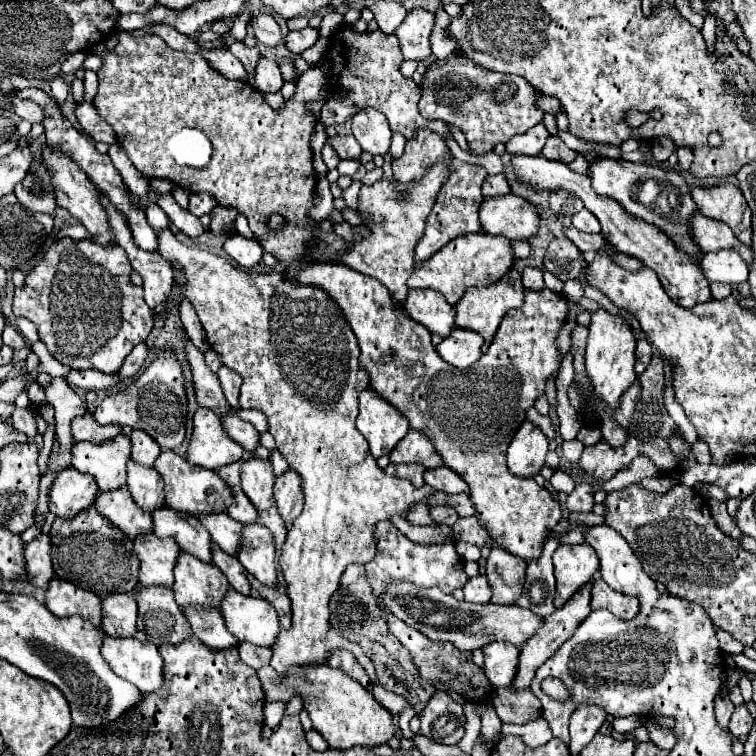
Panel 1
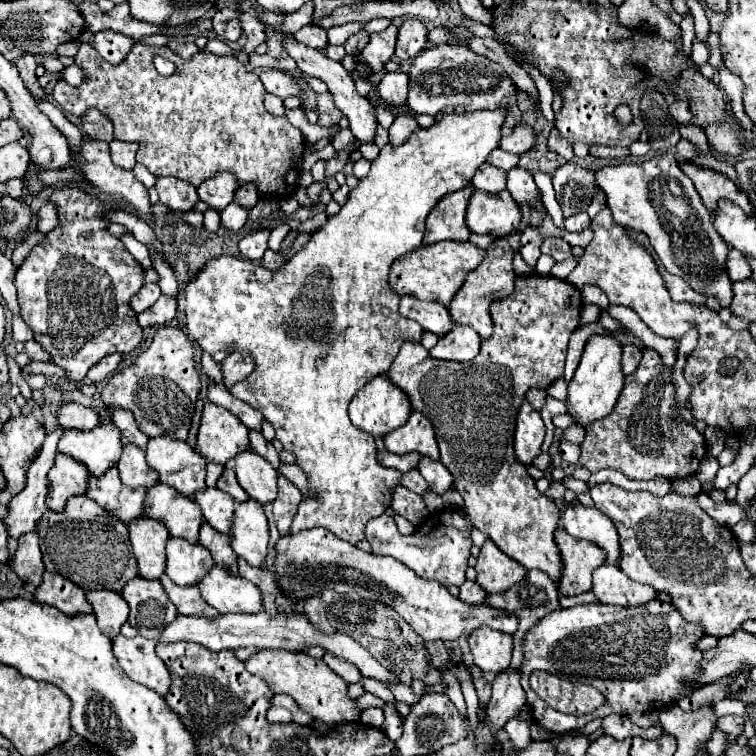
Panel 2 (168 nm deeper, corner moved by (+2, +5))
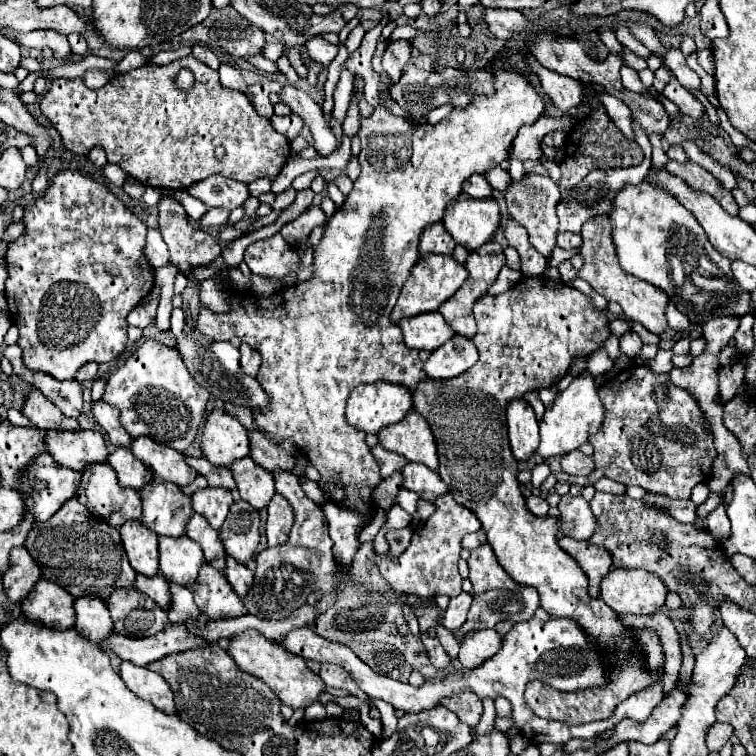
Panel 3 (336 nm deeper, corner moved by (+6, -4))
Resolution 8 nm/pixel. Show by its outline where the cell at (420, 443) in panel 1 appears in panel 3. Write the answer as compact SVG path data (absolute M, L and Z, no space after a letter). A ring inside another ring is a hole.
M414 409L400 423L382 429L378 437L384 449L400 453L408 461L424 463L432 471L438 469L438 453L432 429L428 421Z

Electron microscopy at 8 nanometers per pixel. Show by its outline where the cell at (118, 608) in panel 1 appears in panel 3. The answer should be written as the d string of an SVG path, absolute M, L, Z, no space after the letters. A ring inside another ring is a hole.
M80 597L74 601L76 611L76 631L90 639L100 641L100 637L108 637L112 633L112 619L106 609L106 603L98 597Z

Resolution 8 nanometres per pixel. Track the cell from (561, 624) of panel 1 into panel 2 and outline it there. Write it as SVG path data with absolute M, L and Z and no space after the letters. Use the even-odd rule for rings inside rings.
M520 668L516 670L506 670L496 676L492 684L492 698L488 702L488 712L486 712L486 722L480 724L476 732L476 738L486 744L494 744L494 734L500 730L510 718L518 714L518 710L526 704L526 694L520 686Z

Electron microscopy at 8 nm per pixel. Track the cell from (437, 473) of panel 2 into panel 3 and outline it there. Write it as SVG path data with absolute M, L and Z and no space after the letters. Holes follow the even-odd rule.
M408 463L402 469L404 475L404 487L418 493L422 499L428 501L436 501L436 497L444 495L448 491L448 487L444 485L444 481L440 479L440 475L432 469L428 469L422 463Z

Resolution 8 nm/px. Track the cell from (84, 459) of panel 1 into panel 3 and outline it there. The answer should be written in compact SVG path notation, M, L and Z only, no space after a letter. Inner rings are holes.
M78 429L78 431L46 431L48 453L64 467L74 471L84 471L86 465L96 461L106 461L106 441L104 435L96 429Z

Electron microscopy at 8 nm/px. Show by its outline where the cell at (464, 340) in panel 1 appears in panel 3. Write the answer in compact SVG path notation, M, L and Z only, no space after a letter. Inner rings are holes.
M454 335L440 349L432 351L424 363L424 371L430 379L452 379L466 373L478 361L478 349L472 339Z

